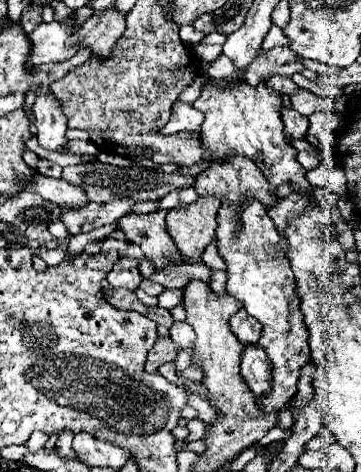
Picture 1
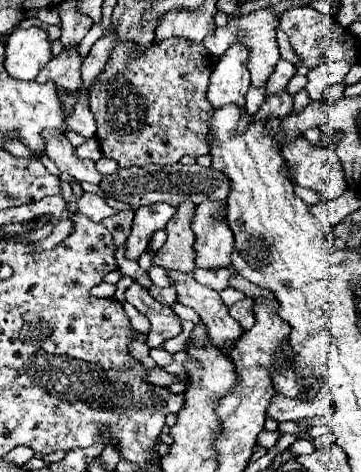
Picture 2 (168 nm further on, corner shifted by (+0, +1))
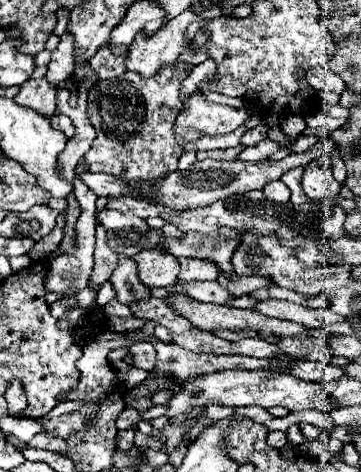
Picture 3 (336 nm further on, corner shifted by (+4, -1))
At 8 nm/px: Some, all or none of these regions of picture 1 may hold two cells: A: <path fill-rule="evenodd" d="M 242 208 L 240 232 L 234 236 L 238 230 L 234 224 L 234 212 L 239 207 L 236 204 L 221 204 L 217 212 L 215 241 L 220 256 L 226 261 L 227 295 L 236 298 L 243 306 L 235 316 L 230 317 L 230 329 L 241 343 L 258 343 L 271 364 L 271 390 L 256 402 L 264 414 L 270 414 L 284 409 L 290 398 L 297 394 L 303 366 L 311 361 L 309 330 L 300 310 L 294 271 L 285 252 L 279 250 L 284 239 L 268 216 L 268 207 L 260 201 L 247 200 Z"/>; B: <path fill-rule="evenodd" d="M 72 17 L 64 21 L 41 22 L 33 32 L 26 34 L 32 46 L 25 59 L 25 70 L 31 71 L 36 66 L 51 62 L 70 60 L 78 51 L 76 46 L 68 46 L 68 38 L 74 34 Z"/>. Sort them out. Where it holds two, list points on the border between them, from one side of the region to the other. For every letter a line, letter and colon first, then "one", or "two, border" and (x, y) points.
A: two, border (243, 306), (260, 325), (257, 342)
B: one

